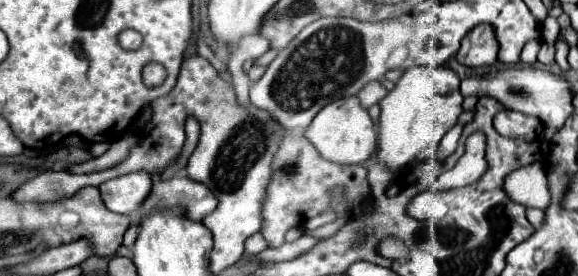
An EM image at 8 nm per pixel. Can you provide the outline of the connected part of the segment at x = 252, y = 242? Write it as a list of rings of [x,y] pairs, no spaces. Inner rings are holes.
[[[261,233],[251,235],[251,239],[247,239],[247,243],[245,243],[245,253],[251,253],[251,255],[257,255],[257,253],[261,253],[265,249],[267,249],[267,241],[263,239]]]

